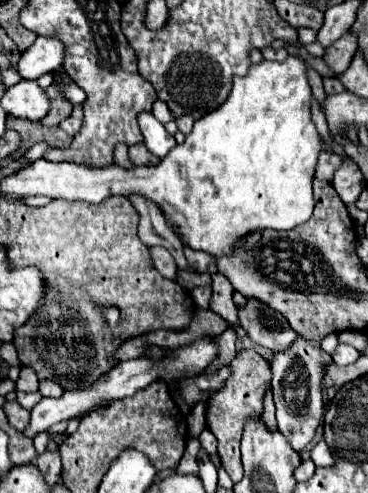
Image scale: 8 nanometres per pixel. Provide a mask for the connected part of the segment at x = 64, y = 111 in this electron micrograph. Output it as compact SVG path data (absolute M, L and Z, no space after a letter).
M59 70L53 86L47 90L47 96L51 100L51 108L49 108L47 118L41 120L43 126L59 126L59 122L71 114L71 102L63 94L63 88L71 82L73 80L69 78L69 74L65 74L65 70Z

